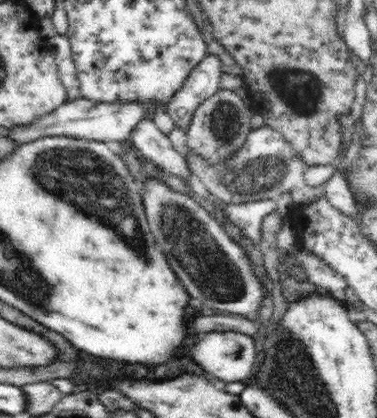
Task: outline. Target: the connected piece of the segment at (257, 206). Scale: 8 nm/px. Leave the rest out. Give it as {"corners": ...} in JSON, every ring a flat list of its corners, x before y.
{"corners":[[268,198,236,205,227,205,215,200,215,205,216,209,220,208,223,215,239,227,243,237,258,245,260,245,260,239,262,239,260,224,264,216,277,210,276,200]]}

